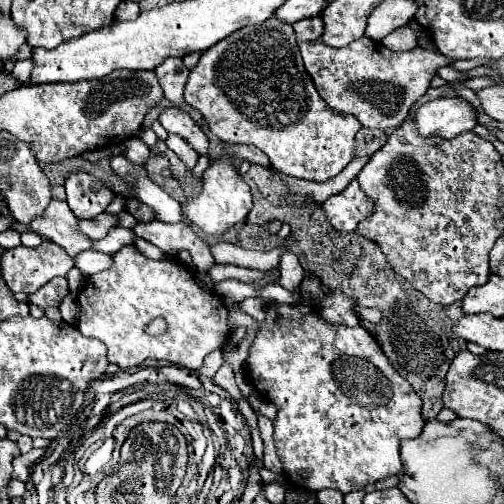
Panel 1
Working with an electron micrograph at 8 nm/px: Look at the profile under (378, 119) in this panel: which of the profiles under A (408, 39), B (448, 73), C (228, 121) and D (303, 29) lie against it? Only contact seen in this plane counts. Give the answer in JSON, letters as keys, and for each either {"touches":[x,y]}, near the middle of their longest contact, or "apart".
{"A":{"touches":[396,50]},"B":{"touches":[442,66]},"C":{"touches":[320,94]},"D":{"touches":[309,41]}}

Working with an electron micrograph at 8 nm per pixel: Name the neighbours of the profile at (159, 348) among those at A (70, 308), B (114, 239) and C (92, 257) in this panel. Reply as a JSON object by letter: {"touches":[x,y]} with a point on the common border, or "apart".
{"A":{"touches":[78,315]},"B":{"touches":[122,248]},"C":{"touches":[102,270]}}

